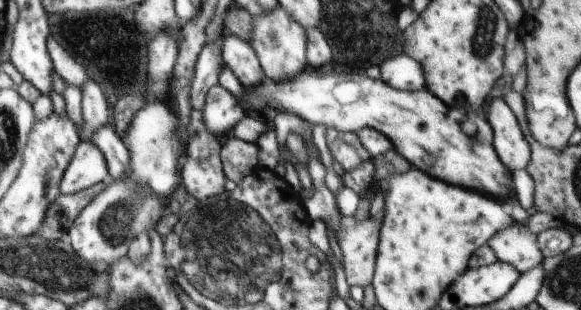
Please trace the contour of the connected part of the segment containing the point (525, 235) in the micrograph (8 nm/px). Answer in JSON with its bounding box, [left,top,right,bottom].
[487,222,545,274]

